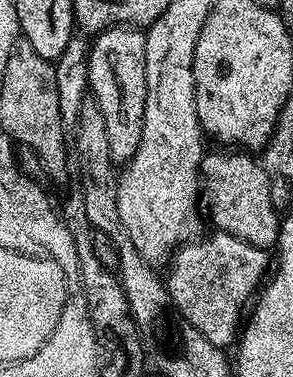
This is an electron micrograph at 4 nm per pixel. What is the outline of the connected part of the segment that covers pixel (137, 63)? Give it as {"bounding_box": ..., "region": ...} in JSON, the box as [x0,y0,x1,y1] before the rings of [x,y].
{"bounding_box":[90,26,146,165],"region":[[[115,26],[97,33],[90,53],[90,87],[93,103],[104,114],[104,126],[108,130],[108,154],[115,165],[125,165],[140,146],[140,134],[144,126],[144,102],[146,101],[146,34],[134,26]]]}

